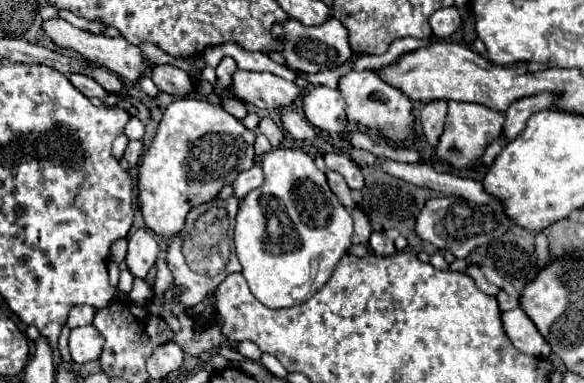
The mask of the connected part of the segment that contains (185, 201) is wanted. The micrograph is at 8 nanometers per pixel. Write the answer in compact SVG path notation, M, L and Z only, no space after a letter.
M195 97L173 101L139 165L139 205L147 227L167 239L177 235L193 207L213 201L241 171L255 165L253 143L255 131L245 129L221 105Z

